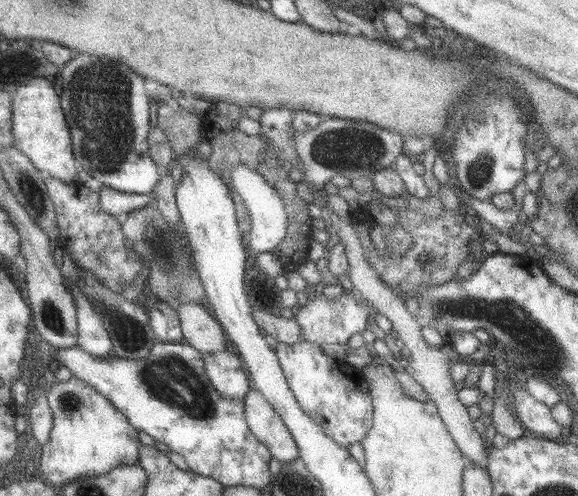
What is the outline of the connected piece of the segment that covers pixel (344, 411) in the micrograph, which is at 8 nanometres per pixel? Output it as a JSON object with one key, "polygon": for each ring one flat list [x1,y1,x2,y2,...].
{"polygon":[[303,342,276,346,281,367,295,397,312,418,343,447,358,449,374,428,374,398,363,372,347,361,327,356,319,344]]}

